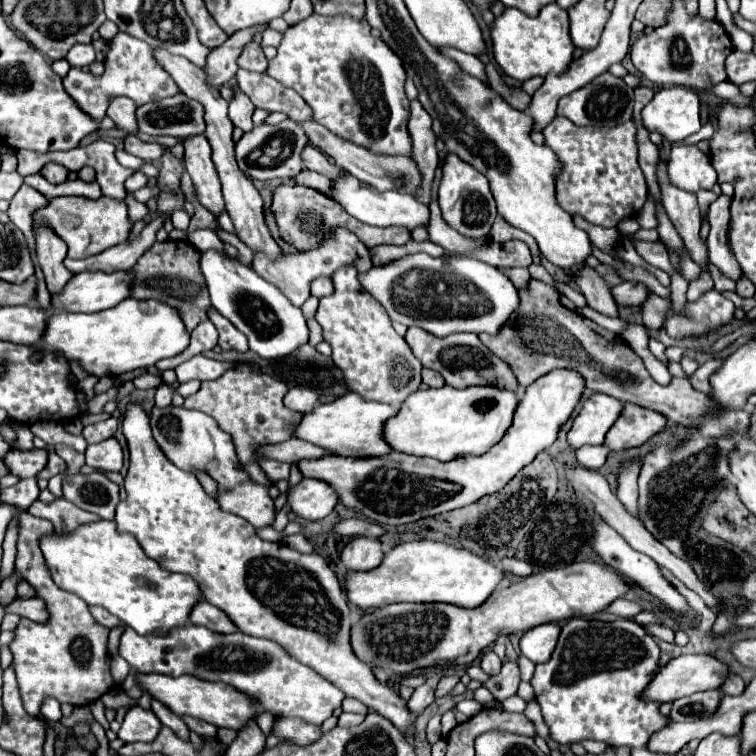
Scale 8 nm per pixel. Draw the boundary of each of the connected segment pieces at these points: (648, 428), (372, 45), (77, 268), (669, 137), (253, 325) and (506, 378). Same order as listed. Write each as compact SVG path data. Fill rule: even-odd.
M625 404L621 416L607 432L603 446L609 448L611 452L621 452L627 448L641 446L653 434L663 430L665 424L667 420L659 412L653 412L649 408L641 408L635 404Z
M311 14L309 18L301 20L299 24L293 24L285 30L283 34L283 40L277 48L277 56L269 60L269 66L267 66L267 74L271 78L275 78L277 82L281 82L283 86L287 88L293 88L313 110L313 120L317 120L319 124L323 124L325 128L329 128L335 136L343 138L343 140L349 140L353 144L361 144L363 148L369 148L371 152L377 152L377 154L385 154L385 156L409 156L411 158L411 152L413 152L413 146L411 146L411 140L409 140L409 132L407 132L407 120L409 120L409 100L405 96L405 78L407 78L407 72L401 64L401 58L379 38L373 38L371 36L371 26L367 20L353 20L353 16L319 16L319 14Z
M171 212L167 214L159 214L159 218L151 220L139 238L131 240L131 242L123 242L115 248L109 248L97 256L89 256L85 260L71 260L71 258L65 258L65 266L77 274L77 272L83 272L83 270L89 270L89 272L97 272L97 270L103 270L103 272L117 272L117 270L127 270L131 268L137 258L149 248L149 244L153 244L155 240L155 232L163 226L163 220L171 216Z
M683 86L663 88L641 110L641 120L647 132L657 132L667 142L685 140L701 128L699 98Z
M207 250L201 256L201 272L207 280L211 302L217 312L247 336L249 348L261 358L277 360L281 356L289 356L289 352L295 352L301 344L307 344L309 328L301 310L293 306L273 284L257 276L253 268L223 258L215 250Z
M411 326L405 334L405 342L413 350L413 354L419 358L423 368L437 370L445 382L453 388L469 388L469 386L481 386L481 384L493 384L497 388L511 388L511 392L519 392L521 384L517 384L517 378L513 376L513 370L509 370L509 364L489 352L477 334L451 334L445 338L433 336L431 332L425 332L423 328Z

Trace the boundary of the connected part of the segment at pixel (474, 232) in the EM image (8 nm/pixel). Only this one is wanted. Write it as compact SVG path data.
M451 152L445 156L441 170L443 178L439 184L439 208L443 212L445 222L467 238L485 238L497 216L495 200L491 196L487 178L481 172L477 172L471 164L467 164L457 154Z

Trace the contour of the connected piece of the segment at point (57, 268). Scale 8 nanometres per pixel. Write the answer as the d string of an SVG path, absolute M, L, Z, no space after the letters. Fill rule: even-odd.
M35 226L33 228L35 234L35 252L37 252L37 262L45 274L47 280L47 288L51 294L59 292L67 280L73 276L65 266L63 266L63 258L67 256L67 244L47 226Z

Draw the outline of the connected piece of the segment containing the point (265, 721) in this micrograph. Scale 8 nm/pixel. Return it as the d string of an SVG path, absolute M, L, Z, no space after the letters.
M269 712L257 714L257 716L255 716L255 722L257 722L257 726L265 732L265 736L269 736L269 734L273 732L273 722L275 722L275 718L273 718Z

